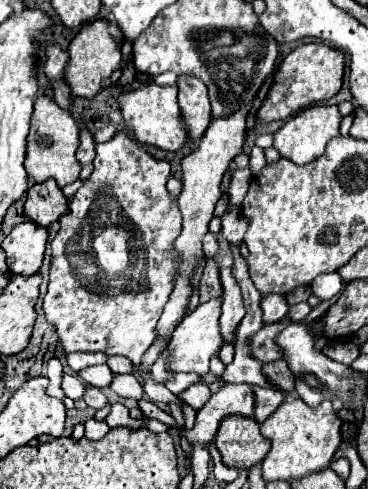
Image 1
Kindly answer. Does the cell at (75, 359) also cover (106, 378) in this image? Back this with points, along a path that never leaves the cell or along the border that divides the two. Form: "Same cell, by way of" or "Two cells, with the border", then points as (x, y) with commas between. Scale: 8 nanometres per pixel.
Two cells, with the border (78, 373), (80, 370), (83, 370), (84, 368), (92, 367), (95, 365), (102, 365), (106, 363)

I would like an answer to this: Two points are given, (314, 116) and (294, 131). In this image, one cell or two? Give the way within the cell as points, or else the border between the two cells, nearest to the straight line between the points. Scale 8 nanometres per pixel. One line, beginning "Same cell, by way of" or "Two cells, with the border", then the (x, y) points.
Same cell, by way of (305, 129)

